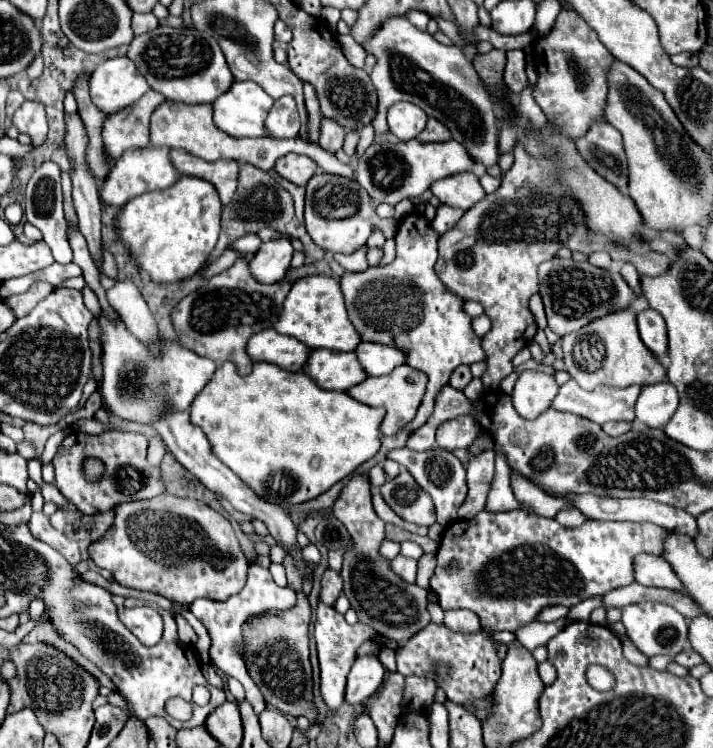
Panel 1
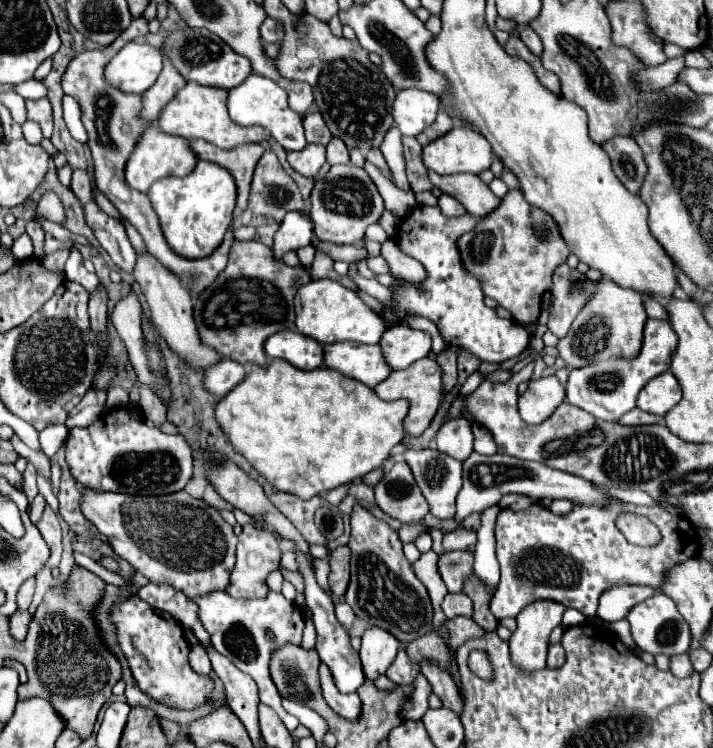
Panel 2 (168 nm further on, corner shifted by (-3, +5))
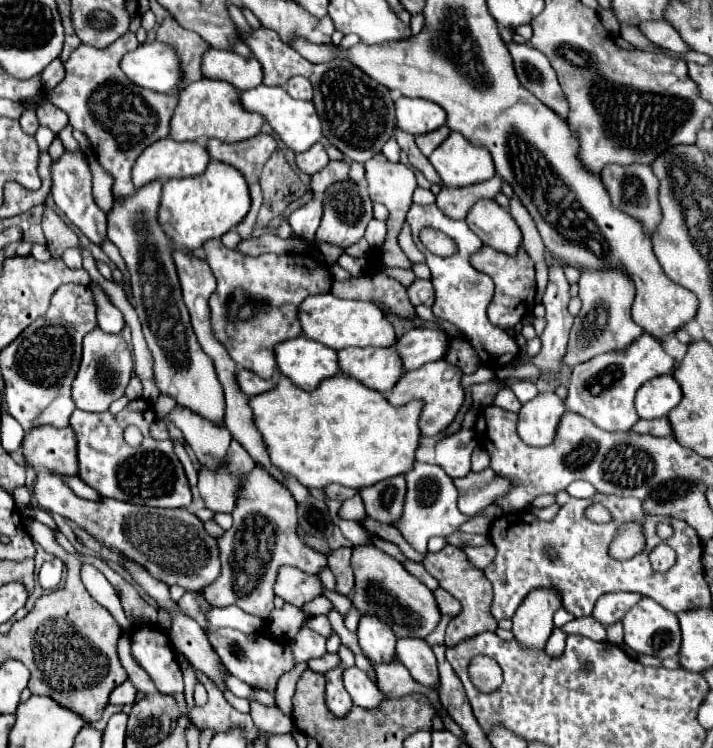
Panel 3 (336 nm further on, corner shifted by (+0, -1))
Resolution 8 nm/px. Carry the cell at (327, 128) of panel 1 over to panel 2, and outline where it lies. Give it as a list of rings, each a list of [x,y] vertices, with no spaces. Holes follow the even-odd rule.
[[[333,138],[329,142],[329,146],[327,146],[327,162],[331,166],[335,166],[335,164],[349,164],[349,150],[345,148],[343,140]]]

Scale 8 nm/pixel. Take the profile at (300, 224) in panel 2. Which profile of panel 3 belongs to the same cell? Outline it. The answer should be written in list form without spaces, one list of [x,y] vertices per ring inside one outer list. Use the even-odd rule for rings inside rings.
[[[314,198],[312,202],[304,204],[296,212],[292,212],[288,218],[292,232],[302,240],[308,240],[308,242],[314,240],[314,234],[316,234],[318,224],[320,224],[320,210],[322,210],[320,198]]]

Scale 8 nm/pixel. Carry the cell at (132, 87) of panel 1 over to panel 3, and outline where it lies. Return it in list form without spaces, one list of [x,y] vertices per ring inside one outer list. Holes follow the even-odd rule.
[[[160,42],[140,44],[136,50],[124,54],[124,58],[120,62],[120,68],[136,86],[152,90],[152,92],[172,92],[180,82],[178,58],[176,58],[172,48],[168,48],[166,44],[160,44]]]

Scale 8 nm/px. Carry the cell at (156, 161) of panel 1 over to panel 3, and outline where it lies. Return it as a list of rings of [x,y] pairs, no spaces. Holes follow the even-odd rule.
[[[162,138],[148,146],[132,168],[132,182],[142,188],[154,180],[186,178],[206,170],[210,156],[200,142],[176,142]]]

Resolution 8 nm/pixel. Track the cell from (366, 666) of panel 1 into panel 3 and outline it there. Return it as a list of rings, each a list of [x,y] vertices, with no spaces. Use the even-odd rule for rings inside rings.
[[[362,616],[358,624],[358,644],[374,664],[388,664],[396,656],[396,636],[384,622],[372,616]]]

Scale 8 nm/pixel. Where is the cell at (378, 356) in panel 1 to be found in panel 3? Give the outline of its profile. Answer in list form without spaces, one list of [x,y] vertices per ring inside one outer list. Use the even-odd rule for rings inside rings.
[[[414,328],[404,336],[396,338],[394,344],[402,366],[406,372],[420,368],[422,364],[444,358],[444,350],[448,350],[448,338],[440,330]]]

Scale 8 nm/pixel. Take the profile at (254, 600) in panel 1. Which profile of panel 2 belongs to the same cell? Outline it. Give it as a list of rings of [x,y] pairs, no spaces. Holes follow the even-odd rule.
[[[211,592],[211,594],[196,596],[192,601],[198,605],[198,616],[203,628],[209,632],[211,642],[217,652],[227,656],[239,670],[247,672],[255,684],[259,686],[259,698],[263,704],[271,706],[289,732],[299,726],[299,720],[283,710],[279,690],[275,688],[269,674],[269,660],[275,650],[283,648],[283,644],[301,644],[303,634],[303,612],[297,604],[283,598],[283,594],[269,592],[267,598],[261,600],[239,600],[231,598],[227,592]]]

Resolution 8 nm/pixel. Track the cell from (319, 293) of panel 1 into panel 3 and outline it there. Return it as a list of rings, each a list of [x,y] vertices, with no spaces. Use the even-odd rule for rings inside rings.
[[[330,292],[308,296],[298,306],[298,320],[302,324],[302,334],[306,338],[320,342],[332,350],[348,346],[392,346],[396,340],[392,324],[376,304],[336,298]]]

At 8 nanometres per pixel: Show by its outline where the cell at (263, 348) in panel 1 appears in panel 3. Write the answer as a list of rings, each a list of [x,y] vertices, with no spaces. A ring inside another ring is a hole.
[[[304,336],[280,342],[274,348],[274,356],[280,372],[302,390],[314,390],[324,378],[340,372],[336,352],[318,342],[308,342]]]

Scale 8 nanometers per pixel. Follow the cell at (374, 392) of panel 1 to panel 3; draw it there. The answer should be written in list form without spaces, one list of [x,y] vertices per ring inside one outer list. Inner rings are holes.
[[[436,360],[436,362],[420,366],[418,370],[402,374],[396,386],[386,394],[386,400],[392,406],[402,406],[410,400],[424,402],[424,410],[420,414],[420,432],[422,436],[436,436],[454,420],[458,408],[464,402],[464,390],[460,386],[460,376],[462,376],[462,370],[458,366],[452,366],[446,360]]]

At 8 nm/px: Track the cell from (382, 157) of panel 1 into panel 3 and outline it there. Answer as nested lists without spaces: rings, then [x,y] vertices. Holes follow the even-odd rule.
[[[462,134],[450,136],[430,154],[430,162],[448,188],[460,188],[496,176],[494,162],[484,148],[472,146]]]

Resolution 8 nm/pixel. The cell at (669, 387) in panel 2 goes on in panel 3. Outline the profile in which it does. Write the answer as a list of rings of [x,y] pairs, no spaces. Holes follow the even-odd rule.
[[[672,374],[648,380],[636,394],[636,410],[644,420],[664,418],[682,400],[682,390]]]

